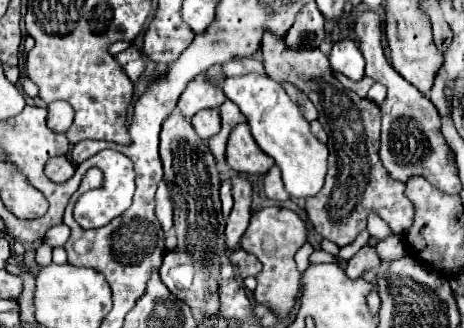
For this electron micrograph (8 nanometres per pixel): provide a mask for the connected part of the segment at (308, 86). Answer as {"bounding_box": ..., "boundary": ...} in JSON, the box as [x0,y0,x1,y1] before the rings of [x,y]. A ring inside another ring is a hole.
{"bounding_box":[262,33,416,247],"boundary":[[[266,33],[262,37],[262,57],[268,77],[278,83],[290,81],[308,95],[318,109],[318,121],[328,133],[330,157],[326,183],[318,195],[306,199],[306,211],[314,231],[338,247],[344,247],[366,227],[368,213],[378,211],[392,233],[402,237],[412,227],[416,209],[412,209],[404,193],[404,183],[394,181],[378,159],[380,109],[372,101],[360,99],[354,91],[346,91],[332,75],[328,57],[320,49],[290,51],[282,37]]]}

